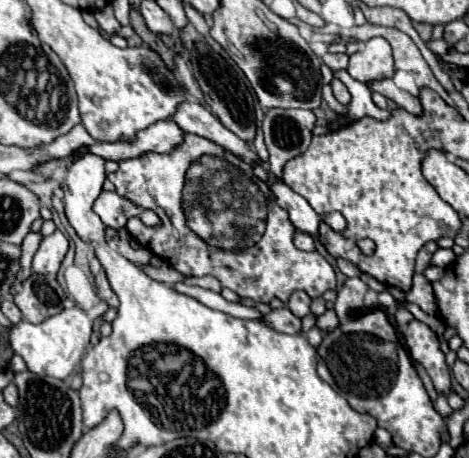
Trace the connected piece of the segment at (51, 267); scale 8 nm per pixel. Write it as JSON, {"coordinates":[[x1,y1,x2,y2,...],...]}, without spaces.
{"coordinates":[[54,231,52,235,44,237,42,243,40,243,40,249,36,251,34,255,34,261,32,261,32,267,34,271,38,273,44,273,44,275,56,275,56,271,60,269,60,263,62,259,66,257,68,253,68,239,64,237,62,231]]}

